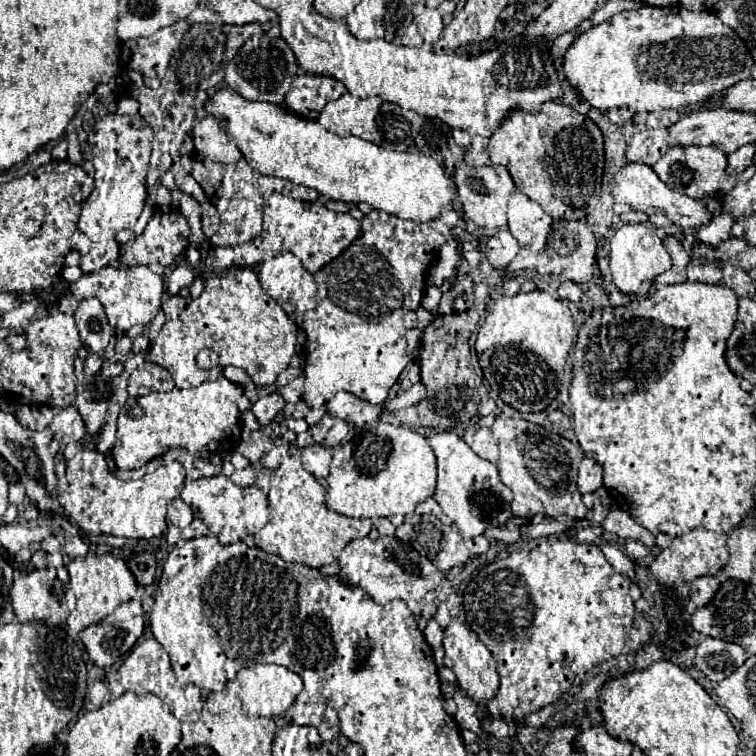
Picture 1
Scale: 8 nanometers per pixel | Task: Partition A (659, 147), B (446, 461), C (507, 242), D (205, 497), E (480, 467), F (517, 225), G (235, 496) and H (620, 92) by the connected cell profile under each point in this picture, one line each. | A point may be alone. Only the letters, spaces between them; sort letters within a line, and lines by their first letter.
A
B E
C
D G
F
H

